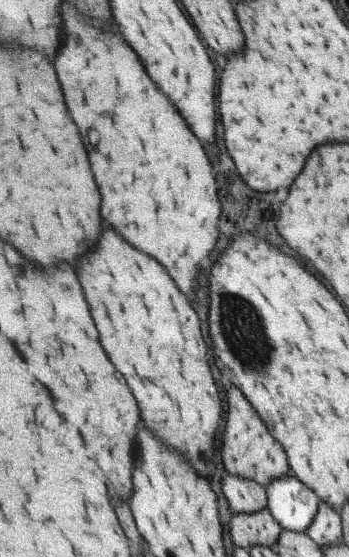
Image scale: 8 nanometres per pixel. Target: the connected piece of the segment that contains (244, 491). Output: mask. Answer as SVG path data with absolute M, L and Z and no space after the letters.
M225 471L221 484L234 513L256 513L268 505L265 488L256 481Z

